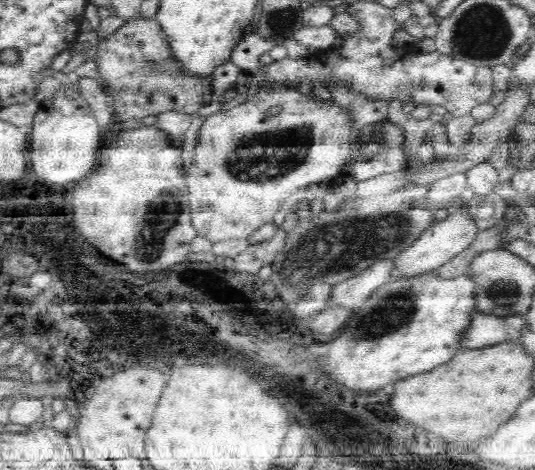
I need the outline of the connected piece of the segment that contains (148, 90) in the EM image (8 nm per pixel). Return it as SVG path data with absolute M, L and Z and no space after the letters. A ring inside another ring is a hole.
M136 16L130 19L110 37L104 39L98 45L97 50L94 61L98 65L100 75L110 85L110 94L114 98L112 111L116 111L120 119L139 118L168 110L194 114L203 105L208 105L210 102L213 94L212 76L203 80L196 80L193 77L180 74L176 64L170 60L166 33L155 16Z

